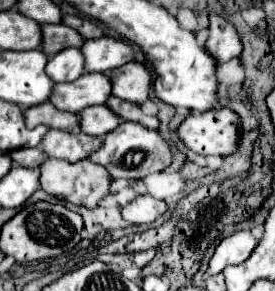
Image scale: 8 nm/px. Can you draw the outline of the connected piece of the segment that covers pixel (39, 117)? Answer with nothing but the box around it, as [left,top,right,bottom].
[23,101,77,131]

